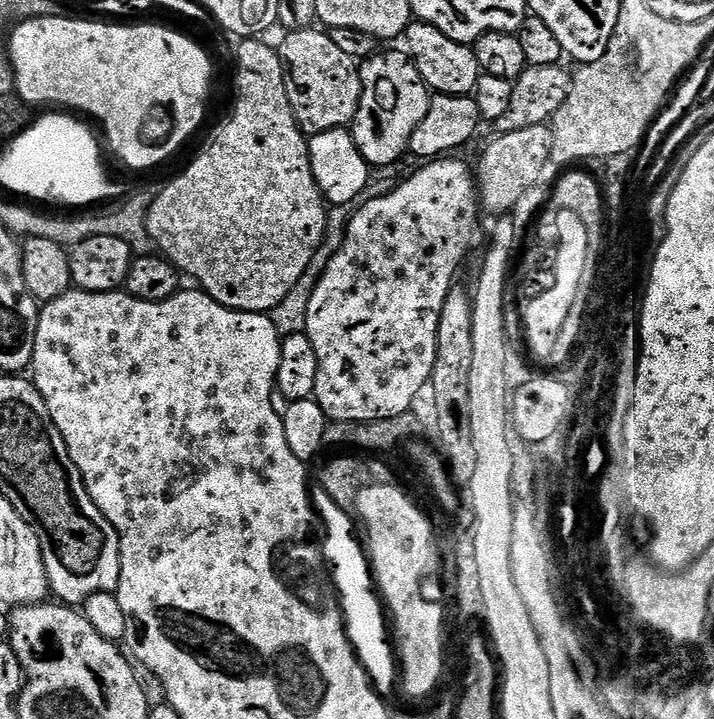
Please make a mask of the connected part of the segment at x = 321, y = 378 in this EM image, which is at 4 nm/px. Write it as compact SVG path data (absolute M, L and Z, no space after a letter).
M437 158L429 160L417 170L413 176L408 176L400 185L389 187L385 196L374 196L365 199L348 217L348 229L344 235L342 246L334 258L326 266L318 286L314 286L314 294L310 294L310 310L306 314L306 326L310 342L314 342L314 354L318 354L318 382L316 383L315 399L318 406L333 420L381 420L394 418L398 414L409 411L413 407L416 395L425 391L431 381L432 371L436 365L436 339L438 338L438 322L440 311L450 294L450 290L457 283L456 271L460 268L464 256L472 252L476 244L476 235L480 232L480 216L482 207L477 189L477 177L473 169L467 168L456 158Z

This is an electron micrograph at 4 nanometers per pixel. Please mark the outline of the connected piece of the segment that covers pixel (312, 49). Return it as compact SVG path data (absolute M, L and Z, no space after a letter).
M319 27L297 28L285 36L288 37L278 44L278 51L284 64L286 98L290 98L300 129L306 134L315 134L348 128L355 120L360 105L360 64L350 54L345 54L333 42L331 35Z

